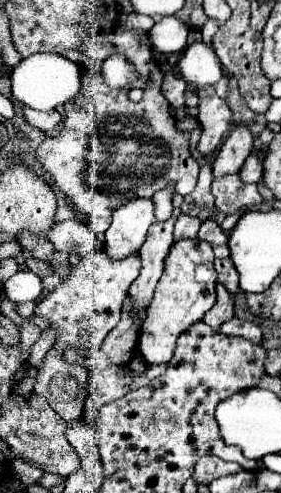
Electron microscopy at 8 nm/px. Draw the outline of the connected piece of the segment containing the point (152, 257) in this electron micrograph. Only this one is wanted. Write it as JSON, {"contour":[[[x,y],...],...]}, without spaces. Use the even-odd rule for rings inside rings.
{"contour":[[[180,207],[174,209],[174,215],[166,221],[156,221],[150,227],[150,235],[146,237],[146,243],[140,249],[140,257],[142,257],[142,271],[138,275],[138,279],[130,285],[130,295],[136,297],[138,305],[148,307],[150,297],[154,293],[154,287],[158,283],[158,279],[162,277],[164,271],[164,259],[170,251],[170,245],[174,243],[172,239],[172,227],[176,223],[176,217],[180,215]]]}

